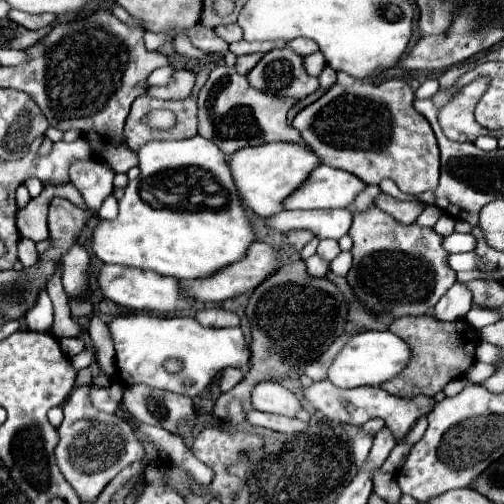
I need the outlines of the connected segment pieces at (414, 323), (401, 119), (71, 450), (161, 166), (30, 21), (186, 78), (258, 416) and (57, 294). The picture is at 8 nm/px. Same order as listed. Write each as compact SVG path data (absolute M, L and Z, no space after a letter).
M427 315L401 317L401 319L395 319L391 323L389 331L395 333L397 337L401 337L409 345L413 359L409 359L409 365L397 377L393 377L393 381L385 381L379 387L389 391L389 393L395 391L395 395L403 397L403 399L413 399L417 395L433 397L451 379L463 377L463 373L469 369L469 365L475 359L473 353L475 353L477 341L479 341L475 329L471 329L463 319L451 321L451 323L441 323L441 321L435 321L433 317L427 317Z
M337 73L335 85L295 115L293 127L297 127L321 163L349 171L363 183L377 185L381 179L389 177L409 195L419 195L437 187L437 139L429 121L413 109L413 89L403 79L377 85L347 73Z
M75 387L71 397L63 403L65 419L59 425L61 439L55 447L55 457L61 473L79 497L83 501L93 501L119 471L143 457L143 445L125 419L93 409L89 405L87 391L89 387Z
M195 135L193 139L183 139L183 141L149 141L145 143L149 147L141 147L137 151L137 157L139 157L139 177L129 181L127 187L125 187L125 195L123 199L119 201L119 215L113 219L113 221L107 221L107 219L99 219L97 225L93 227L93 233L91 233L91 251L97 259L101 259L103 263L119 263L119 265L127 265L127 267L137 267L137 269L151 269L151 271L157 271L159 275L169 275L169 277L177 277L177 279L197 279L197 277L207 277L209 273L215 273L239 259L245 257L245 251L247 247L255 241L253 237L253 229L247 221L247 215L245 215L245 209L241 205L241 199L239 199L239 193L235 189L235 183L231 179L231 173L229 173L229 167L227 167L227 157L217 149L217 145L213 145L213 141L209 139L203 139L199 135Z
M15 9L9 11L9 19L13 19L17 25L21 25L21 27L25 27L25 29L41 29L41 27L51 25L51 23L55 21L55 17L49 15L49 13L43 13L43 15L29 15L29 13L15 11Z
M175 69L173 71L173 81L169 85L161 87L149 87L149 95L155 99L185 99L191 95L191 89L195 85L195 73L187 69Z
M251 409L247 413L247 423L255 425L255 427L265 427L271 431L281 431L281 433L299 433L307 427L307 423L299 421L299 419L291 419L285 415L273 415L273 413L261 413Z
M60 264L55 275L51 277L47 284L47 291L52 301L54 320L51 333L58 338L78 337L84 330L71 317L68 297L61 282L63 267Z

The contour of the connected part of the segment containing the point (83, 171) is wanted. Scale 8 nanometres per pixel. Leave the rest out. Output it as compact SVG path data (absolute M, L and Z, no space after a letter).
M97 159L77 161L71 167L71 183L81 191L85 203L99 211L103 199L113 191L115 171Z

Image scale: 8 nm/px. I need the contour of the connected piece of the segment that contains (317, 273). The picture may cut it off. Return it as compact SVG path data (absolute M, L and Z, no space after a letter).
M319 255L309 257L309 259L305 261L305 265L307 265L307 273L309 273L311 277L325 277L325 273L327 273L327 269L329 269L329 263L325 263Z

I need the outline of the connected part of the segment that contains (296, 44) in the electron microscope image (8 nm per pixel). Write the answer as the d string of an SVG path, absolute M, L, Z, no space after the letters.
M293 39L285 45L287 49L293 49L297 55L309 55L309 53L315 53L319 47L315 41L311 39Z

